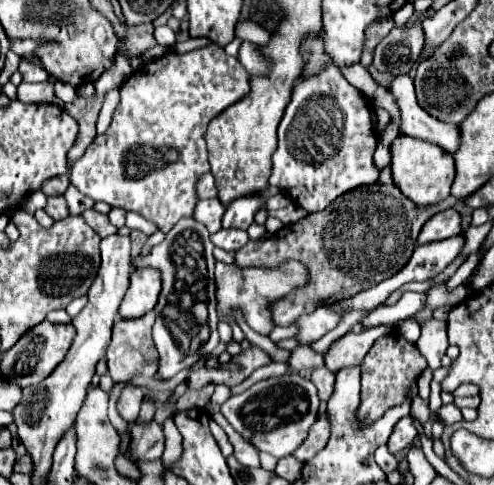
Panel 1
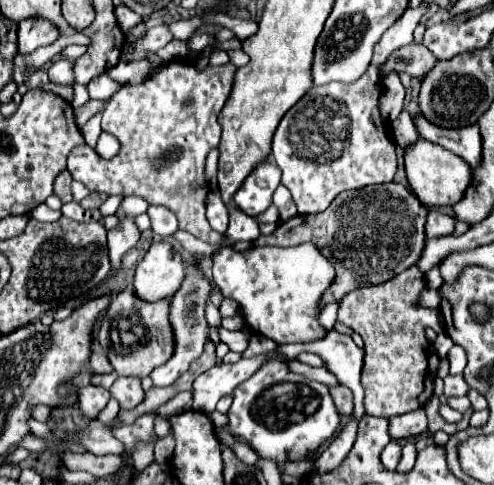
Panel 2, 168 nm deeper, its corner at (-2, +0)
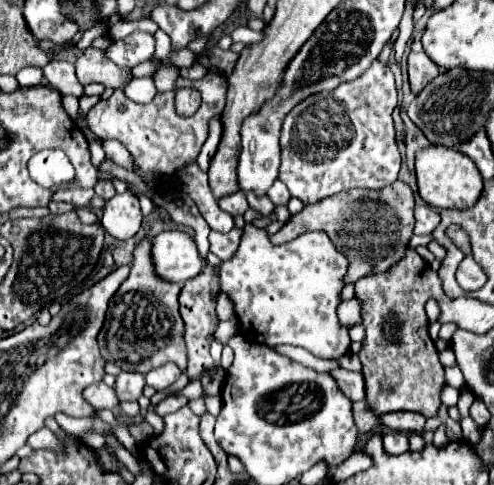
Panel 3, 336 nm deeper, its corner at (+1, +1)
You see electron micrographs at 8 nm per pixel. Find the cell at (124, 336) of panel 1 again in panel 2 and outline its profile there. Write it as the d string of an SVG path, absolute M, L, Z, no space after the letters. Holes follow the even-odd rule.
M133 287L123 289L121 293L117 293L109 305L109 309L105 311L99 329L97 329L97 341L99 345L105 347L107 359L111 361L113 369L117 371L117 375L135 375L135 377L147 377L155 367L163 365L175 349L175 337L173 337L173 329L169 323L169 299L159 299L159 301L143 301L135 295Z

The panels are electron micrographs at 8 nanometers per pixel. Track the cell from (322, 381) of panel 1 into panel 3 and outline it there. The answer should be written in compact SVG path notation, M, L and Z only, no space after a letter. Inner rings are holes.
M354 402L352 416L354 416L354 422L360 432L372 432L378 428L378 416L368 410L366 402Z

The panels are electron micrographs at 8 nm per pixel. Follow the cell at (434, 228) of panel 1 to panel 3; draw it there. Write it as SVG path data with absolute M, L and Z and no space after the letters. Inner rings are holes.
M422 204L416 206L416 228L414 234L432 234L434 228L440 224L440 214L436 208Z

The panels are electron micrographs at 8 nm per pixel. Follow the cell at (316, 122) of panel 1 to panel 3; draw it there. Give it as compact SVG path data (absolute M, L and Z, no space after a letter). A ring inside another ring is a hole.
M374 60L360 78L298 102L282 122L282 166L278 178L304 204L320 202L350 188L380 190L392 184L400 170L400 150L392 122L396 106L392 70L380 60Z

